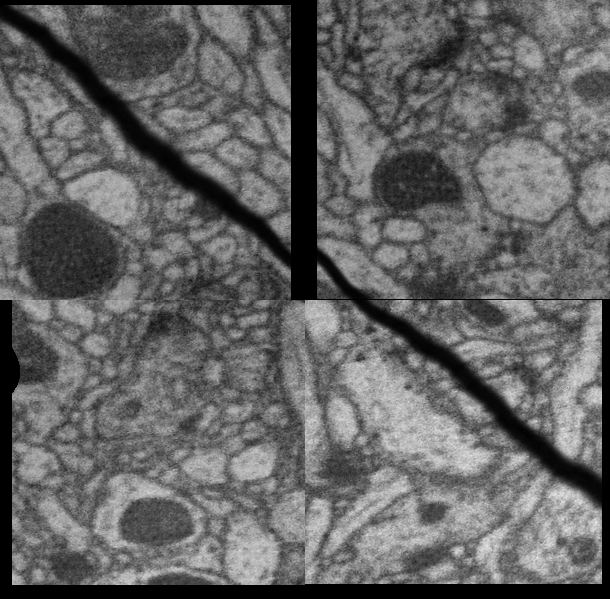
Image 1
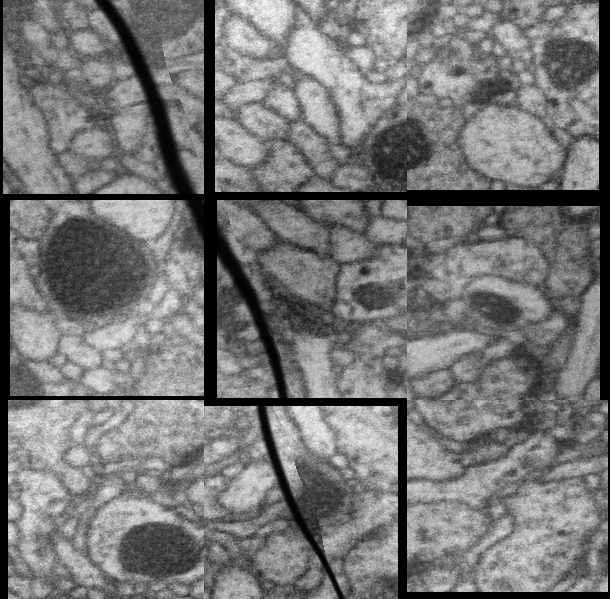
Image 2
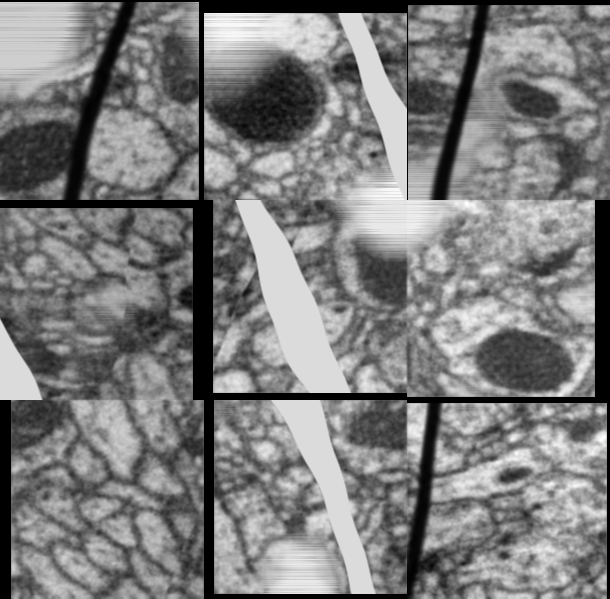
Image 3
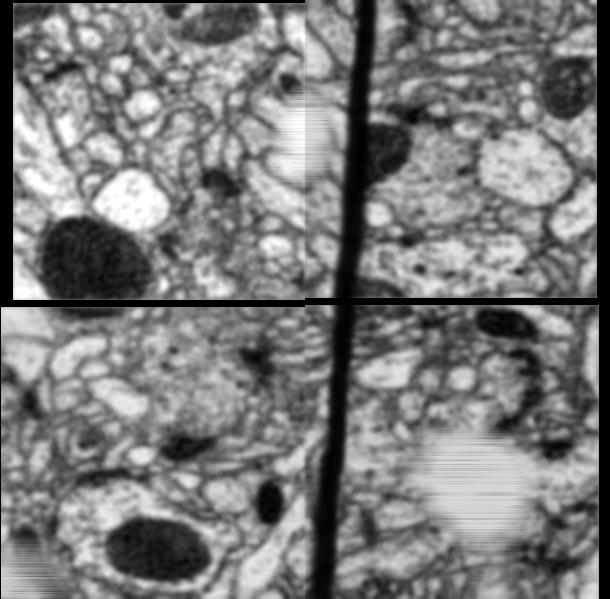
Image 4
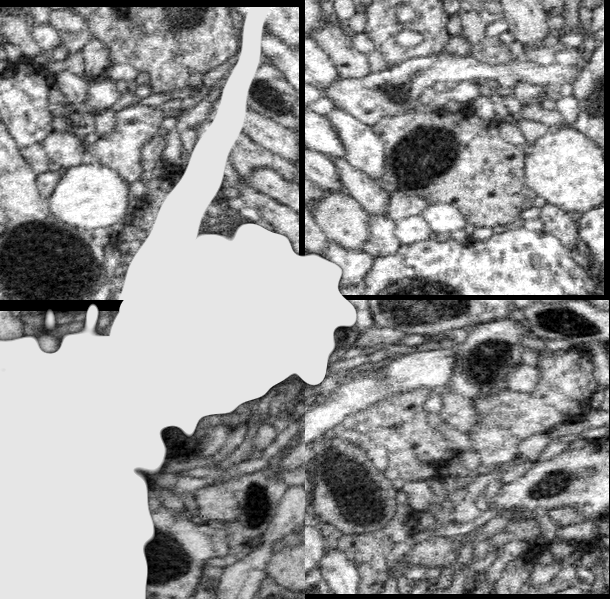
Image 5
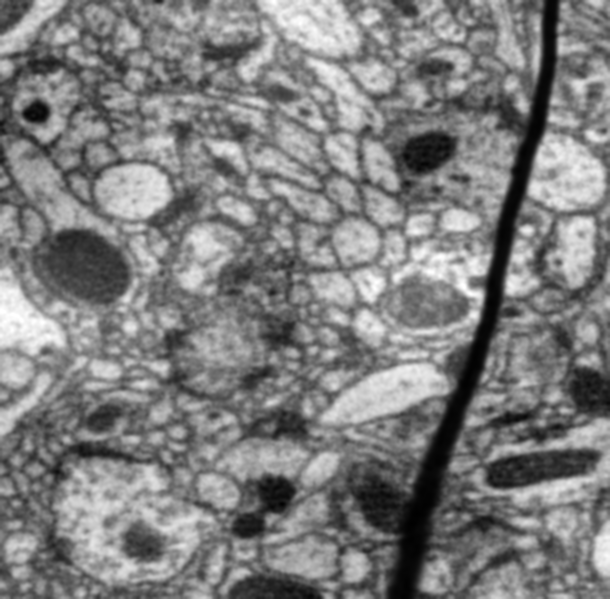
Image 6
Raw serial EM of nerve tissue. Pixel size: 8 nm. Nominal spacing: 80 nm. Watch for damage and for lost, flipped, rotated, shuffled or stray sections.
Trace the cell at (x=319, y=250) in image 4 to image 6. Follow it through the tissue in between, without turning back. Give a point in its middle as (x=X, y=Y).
(x=370, y=280)

